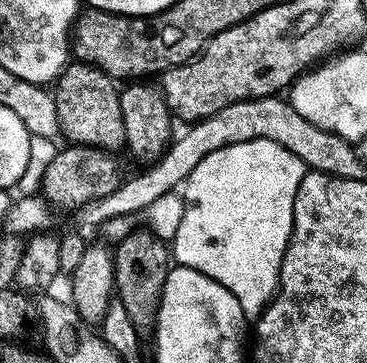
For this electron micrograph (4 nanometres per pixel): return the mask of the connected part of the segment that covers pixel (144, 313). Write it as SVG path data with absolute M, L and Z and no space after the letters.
M136 231L117 245L115 255L115 291L118 301L129 311L129 319L140 331L147 331L159 318L163 292L173 253L168 242L148 231Z

